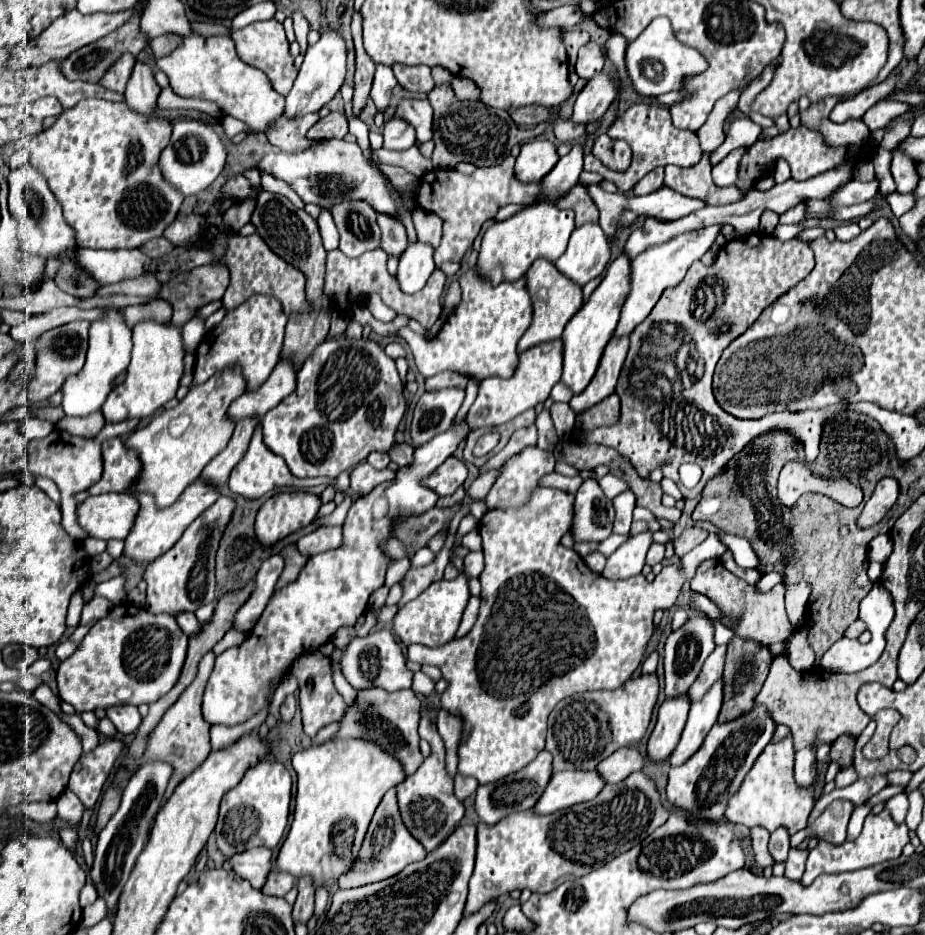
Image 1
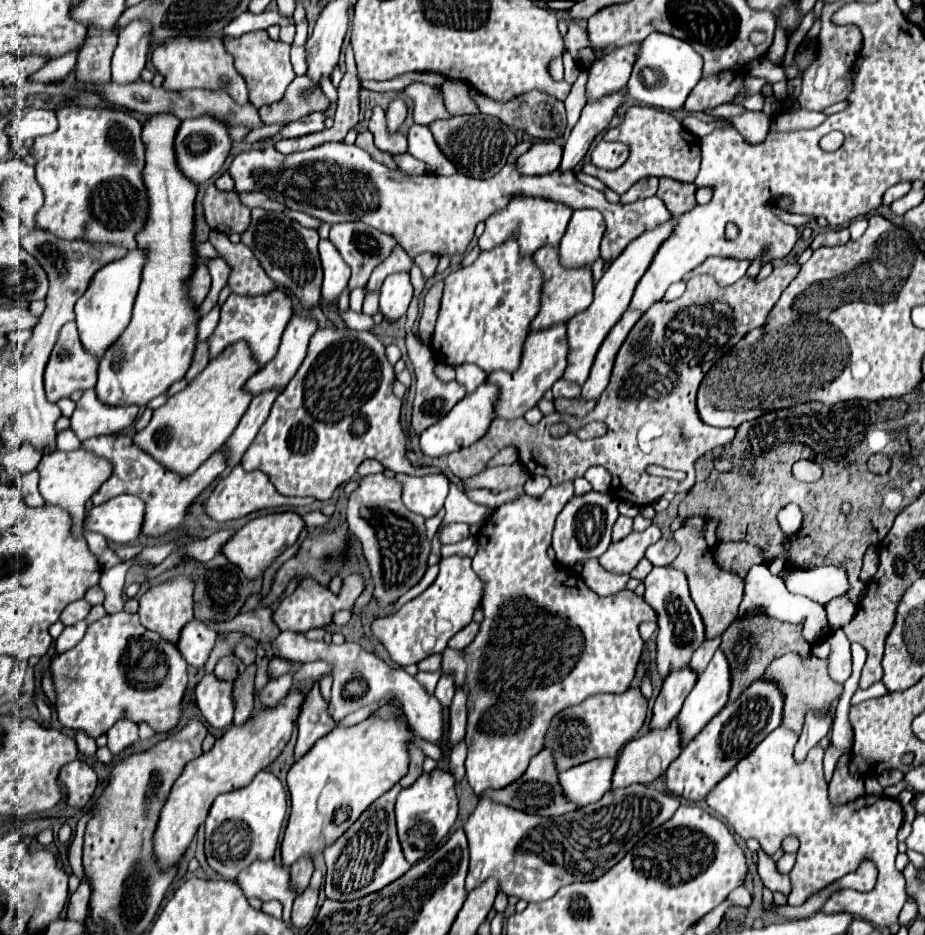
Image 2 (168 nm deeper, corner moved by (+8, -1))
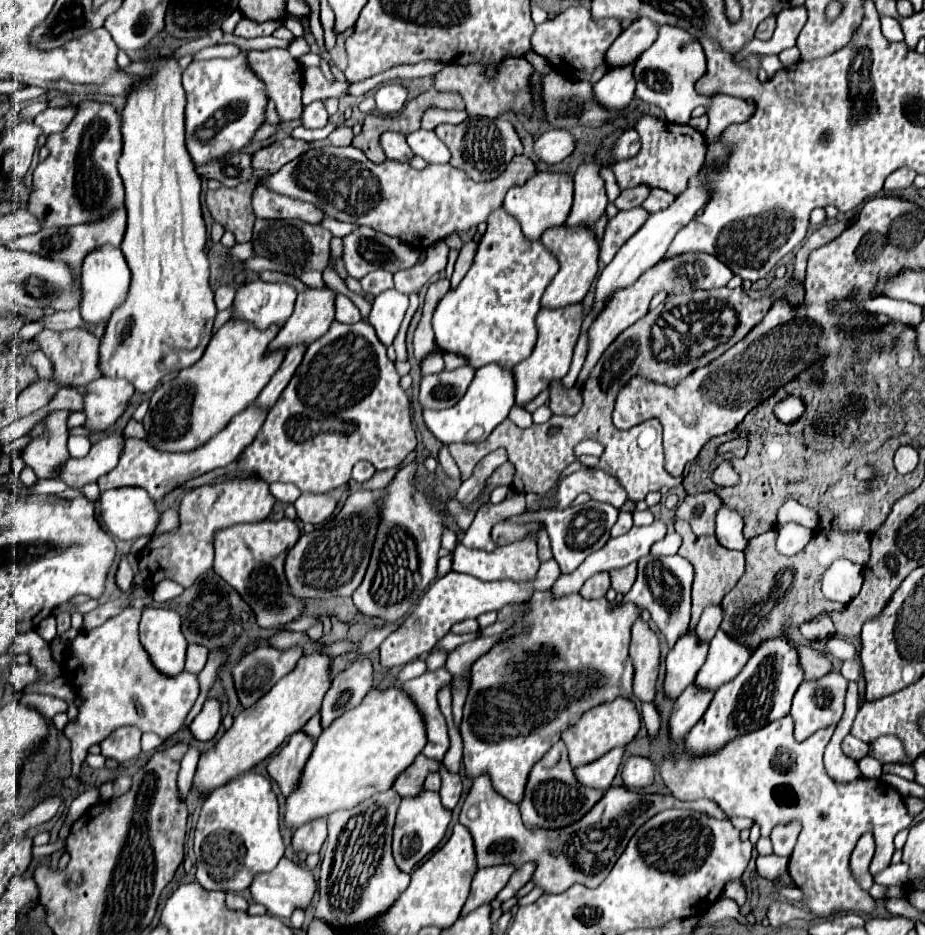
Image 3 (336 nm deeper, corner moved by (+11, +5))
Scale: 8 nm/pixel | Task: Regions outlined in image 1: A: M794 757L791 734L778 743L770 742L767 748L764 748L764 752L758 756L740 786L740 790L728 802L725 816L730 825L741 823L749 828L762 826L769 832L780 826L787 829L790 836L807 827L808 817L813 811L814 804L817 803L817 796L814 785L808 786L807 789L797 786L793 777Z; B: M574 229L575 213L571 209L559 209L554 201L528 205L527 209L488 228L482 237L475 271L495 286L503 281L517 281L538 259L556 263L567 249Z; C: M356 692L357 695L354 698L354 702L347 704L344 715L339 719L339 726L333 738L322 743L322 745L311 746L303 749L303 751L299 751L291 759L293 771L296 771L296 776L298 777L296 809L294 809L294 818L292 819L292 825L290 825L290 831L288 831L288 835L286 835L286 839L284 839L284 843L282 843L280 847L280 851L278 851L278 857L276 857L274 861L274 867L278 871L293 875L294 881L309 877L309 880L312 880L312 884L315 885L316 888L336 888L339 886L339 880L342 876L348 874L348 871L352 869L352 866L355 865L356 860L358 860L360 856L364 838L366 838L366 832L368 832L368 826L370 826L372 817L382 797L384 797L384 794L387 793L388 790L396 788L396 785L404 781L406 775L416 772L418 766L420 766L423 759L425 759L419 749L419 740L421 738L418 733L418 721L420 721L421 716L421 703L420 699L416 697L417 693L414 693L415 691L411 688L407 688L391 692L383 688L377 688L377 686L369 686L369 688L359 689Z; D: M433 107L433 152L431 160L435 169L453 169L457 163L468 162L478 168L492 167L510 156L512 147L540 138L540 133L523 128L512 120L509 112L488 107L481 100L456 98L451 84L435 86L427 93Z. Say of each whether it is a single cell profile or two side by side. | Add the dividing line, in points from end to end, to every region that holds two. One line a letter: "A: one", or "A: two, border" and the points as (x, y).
A: one
B: one
C: two, border (333, 738), (355, 738), (372, 741), (394, 757), (406, 774)
D: one

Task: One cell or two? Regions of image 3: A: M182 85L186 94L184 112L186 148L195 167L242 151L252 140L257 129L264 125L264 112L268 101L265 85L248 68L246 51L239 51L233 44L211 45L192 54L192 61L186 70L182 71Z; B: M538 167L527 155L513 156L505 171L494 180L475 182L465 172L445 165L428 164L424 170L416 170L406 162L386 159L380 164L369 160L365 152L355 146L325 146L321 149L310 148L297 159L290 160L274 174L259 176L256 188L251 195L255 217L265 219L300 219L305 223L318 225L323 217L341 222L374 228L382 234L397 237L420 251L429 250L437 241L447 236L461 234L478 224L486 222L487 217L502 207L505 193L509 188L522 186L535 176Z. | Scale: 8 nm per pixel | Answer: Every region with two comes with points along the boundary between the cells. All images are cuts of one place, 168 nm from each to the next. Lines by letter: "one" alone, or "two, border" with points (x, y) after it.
A: two, border (240, 51), (232, 57), (212, 57), (192, 61)
B: two, border (258, 183), (276, 193), (309, 201), (324, 216)

